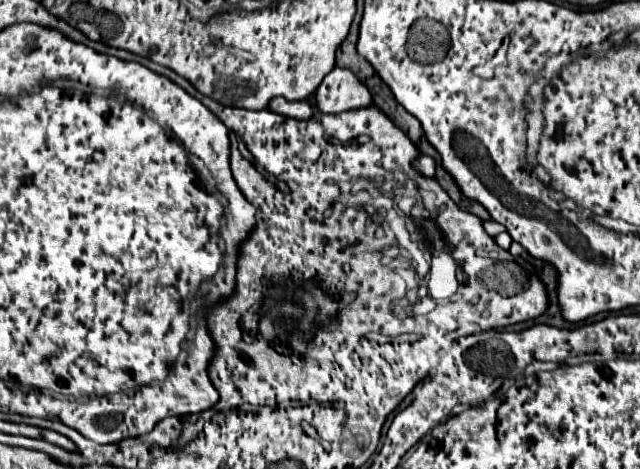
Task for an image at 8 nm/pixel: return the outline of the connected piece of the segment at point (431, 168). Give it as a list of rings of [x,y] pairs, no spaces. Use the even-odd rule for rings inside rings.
[[[419,154],[419,158],[413,160],[413,168],[417,172],[421,172],[423,176],[427,176],[427,178],[433,178],[435,176],[435,160],[431,156]]]

